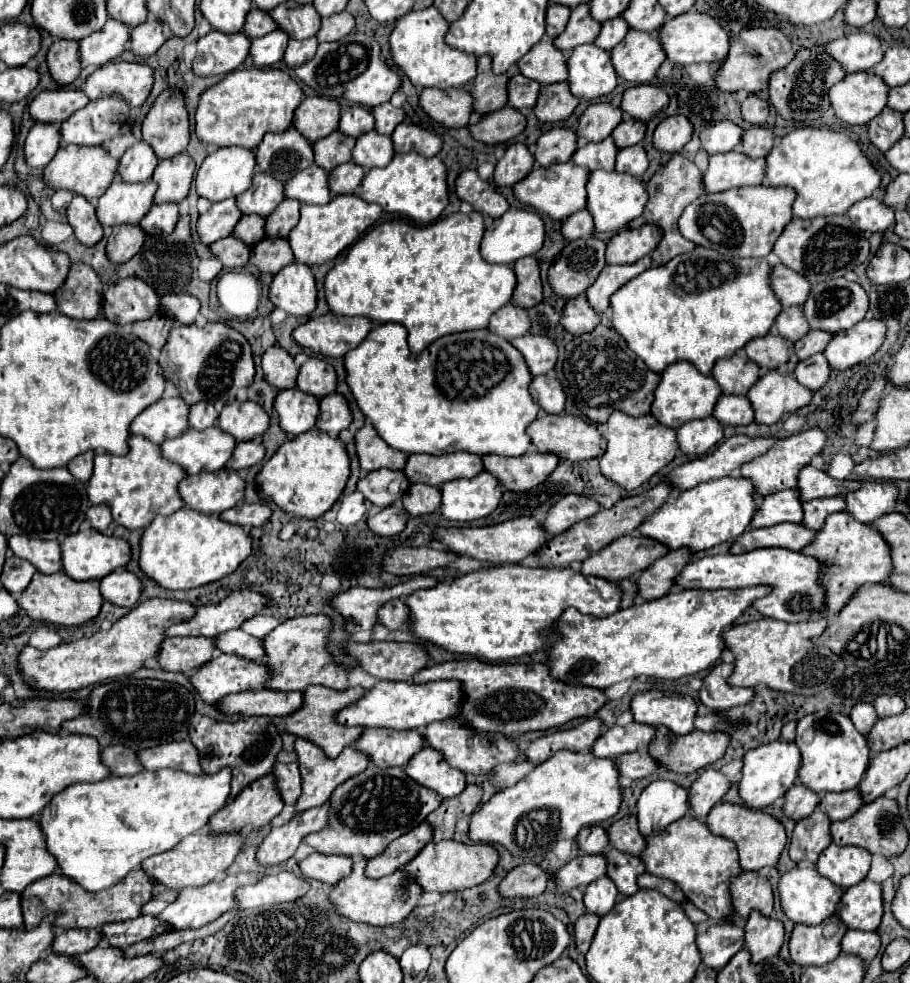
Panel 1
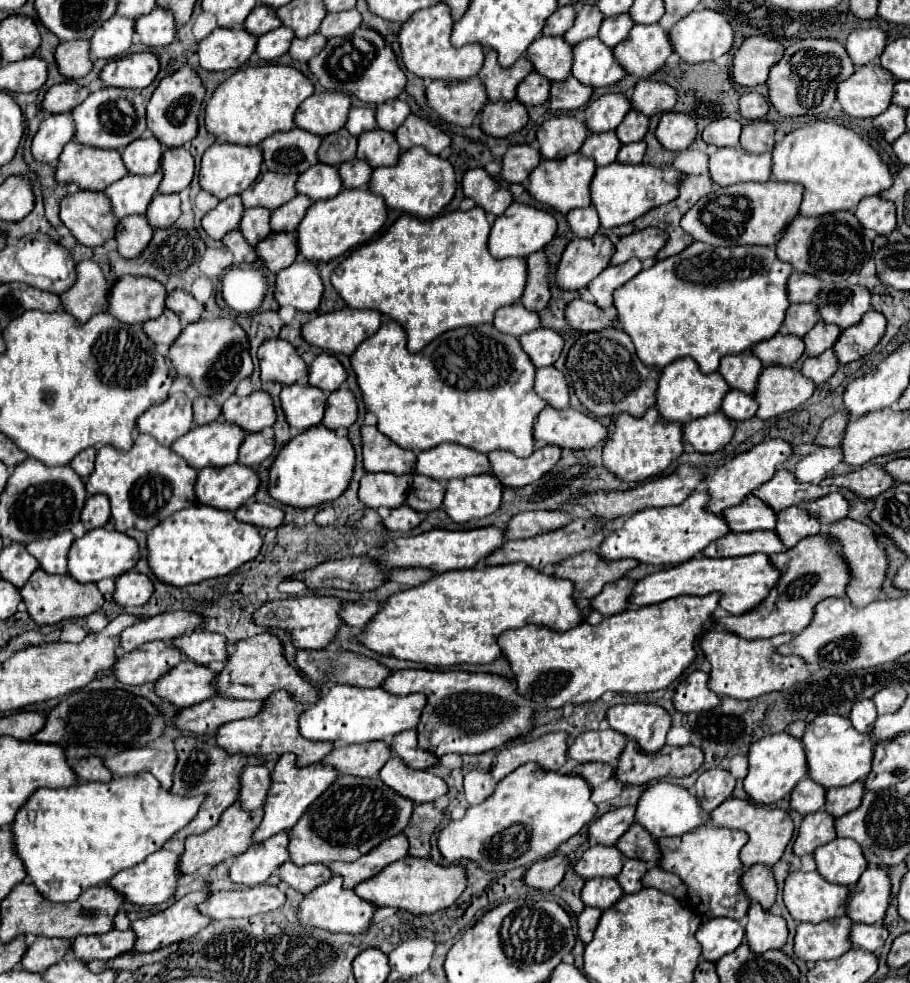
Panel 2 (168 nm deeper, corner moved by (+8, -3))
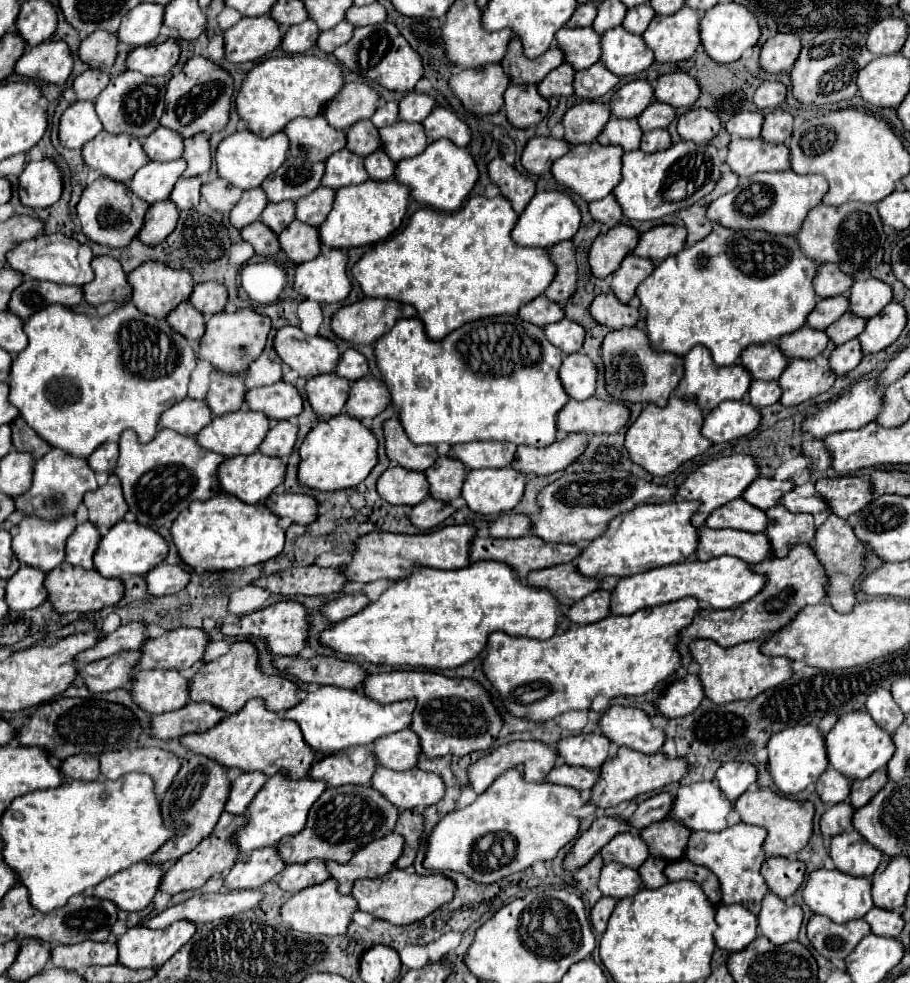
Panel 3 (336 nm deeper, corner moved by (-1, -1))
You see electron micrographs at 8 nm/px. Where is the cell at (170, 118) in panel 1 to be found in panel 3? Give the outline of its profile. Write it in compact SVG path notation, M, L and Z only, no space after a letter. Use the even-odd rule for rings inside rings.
M191 57L179 75L173 75L167 83L167 107L161 117L161 125L181 131L181 135L191 137L195 133L215 133L225 129L231 111L235 87L233 77L205 57Z

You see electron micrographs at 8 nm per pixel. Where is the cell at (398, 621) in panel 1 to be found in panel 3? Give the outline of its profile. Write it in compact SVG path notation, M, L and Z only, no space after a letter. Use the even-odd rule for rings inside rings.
M361 593L345 595L345 597L339 597L339 599L327 601L323 605L321 613L329 621L339 621L339 619L347 619L347 617L359 613L365 605L369 605L369 599L365 595L361 595Z

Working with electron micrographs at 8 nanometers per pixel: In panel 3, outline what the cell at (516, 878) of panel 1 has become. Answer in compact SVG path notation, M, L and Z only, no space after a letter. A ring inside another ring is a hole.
M599 817L591 823L591 827L575 841L571 853L565 857L565 869L573 871L583 867L595 853L601 851L617 833L629 833L633 827L621 817Z

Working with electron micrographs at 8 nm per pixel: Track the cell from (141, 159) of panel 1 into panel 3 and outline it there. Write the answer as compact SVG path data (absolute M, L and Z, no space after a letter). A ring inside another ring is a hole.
M159 125L143 145L151 161L173 161L183 155L183 135L169 127Z

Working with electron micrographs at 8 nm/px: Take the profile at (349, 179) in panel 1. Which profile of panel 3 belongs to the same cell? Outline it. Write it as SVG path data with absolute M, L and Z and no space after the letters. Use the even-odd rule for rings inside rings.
M377 149L373 151L369 157L365 157L365 169L369 173L371 179L377 179L377 181L385 181L385 179L391 179L393 177L393 171L397 167L395 161L389 159L389 155L383 151L383 149Z

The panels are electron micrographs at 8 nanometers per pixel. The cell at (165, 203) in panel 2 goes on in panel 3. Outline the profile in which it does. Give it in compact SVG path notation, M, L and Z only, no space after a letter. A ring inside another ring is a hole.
M181 177L171 193L171 199L175 201L175 205L183 211L183 209L193 209L199 203L199 189L203 185L201 177Z

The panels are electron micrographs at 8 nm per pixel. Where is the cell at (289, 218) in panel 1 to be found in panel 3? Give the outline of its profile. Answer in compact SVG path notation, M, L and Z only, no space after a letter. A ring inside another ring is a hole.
M323 185L317 187L311 195L297 201L297 219L315 227L321 225L333 207L333 199L335 199L335 189Z

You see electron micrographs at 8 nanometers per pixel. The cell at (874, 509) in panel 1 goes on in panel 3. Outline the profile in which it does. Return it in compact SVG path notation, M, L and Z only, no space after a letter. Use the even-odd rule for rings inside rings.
M789 491L785 493L781 499L779 499L779 505L785 505L787 511L793 511L793 513L827 513L825 507L827 503L819 497L799 497L795 491Z

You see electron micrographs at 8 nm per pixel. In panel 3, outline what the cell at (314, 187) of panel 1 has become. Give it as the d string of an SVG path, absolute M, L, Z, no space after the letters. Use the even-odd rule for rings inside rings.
M341 149L341 151L333 153L325 165L327 165L327 169L325 169L325 177L323 177L321 185L331 187L331 189L363 183L369 179L369 175L363 167L363 159L353 155L349 149Z

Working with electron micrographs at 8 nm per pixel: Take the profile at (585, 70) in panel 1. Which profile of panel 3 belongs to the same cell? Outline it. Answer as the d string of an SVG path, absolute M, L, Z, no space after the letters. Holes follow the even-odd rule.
M613 27L605 31L601 37L601 49L601 61L619 77L641 73L655 61L653 51L645 47L641 35L629 33L625 27Z

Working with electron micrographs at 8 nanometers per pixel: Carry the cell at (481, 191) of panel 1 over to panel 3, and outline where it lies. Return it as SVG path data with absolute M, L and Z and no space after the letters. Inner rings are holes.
M497 157L489 163L489 177L501 189L501 195L507 197L517 213L521 213L535 195L535 181L519 173L505 159Z

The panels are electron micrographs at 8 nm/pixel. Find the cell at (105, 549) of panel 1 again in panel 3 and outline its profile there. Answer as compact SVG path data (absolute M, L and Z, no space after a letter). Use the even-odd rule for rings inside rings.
M119 521L109 529L107 535L103 535L99 549L93 557L95 569L105 577L125 577L125 575L147 575L155 565L163 563L169 553L167 541L153 531L151 527L139 525L139 523L127 523Z

